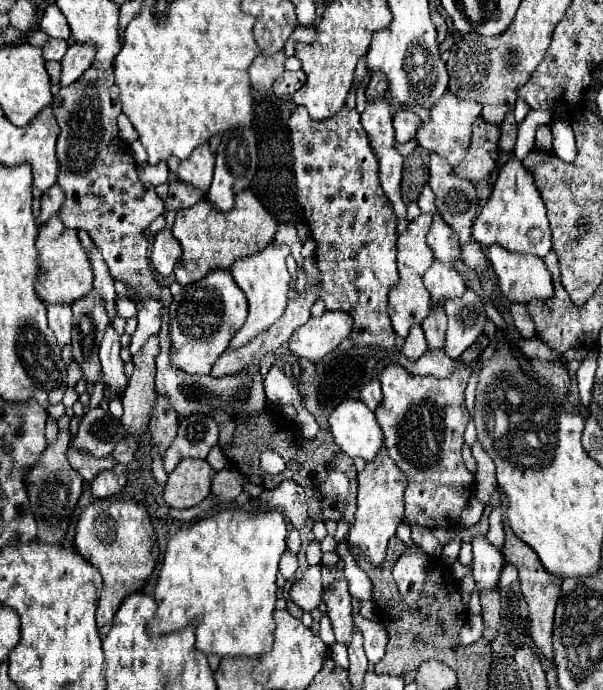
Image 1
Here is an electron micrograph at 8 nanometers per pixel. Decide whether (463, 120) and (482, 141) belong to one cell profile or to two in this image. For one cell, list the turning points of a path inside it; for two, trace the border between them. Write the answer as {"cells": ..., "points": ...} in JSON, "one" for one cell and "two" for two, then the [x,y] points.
{"cells":"two","points":[[454,168],[458,167],[465,160],[472,139],[472,128],[474,122],[481,117]]}

